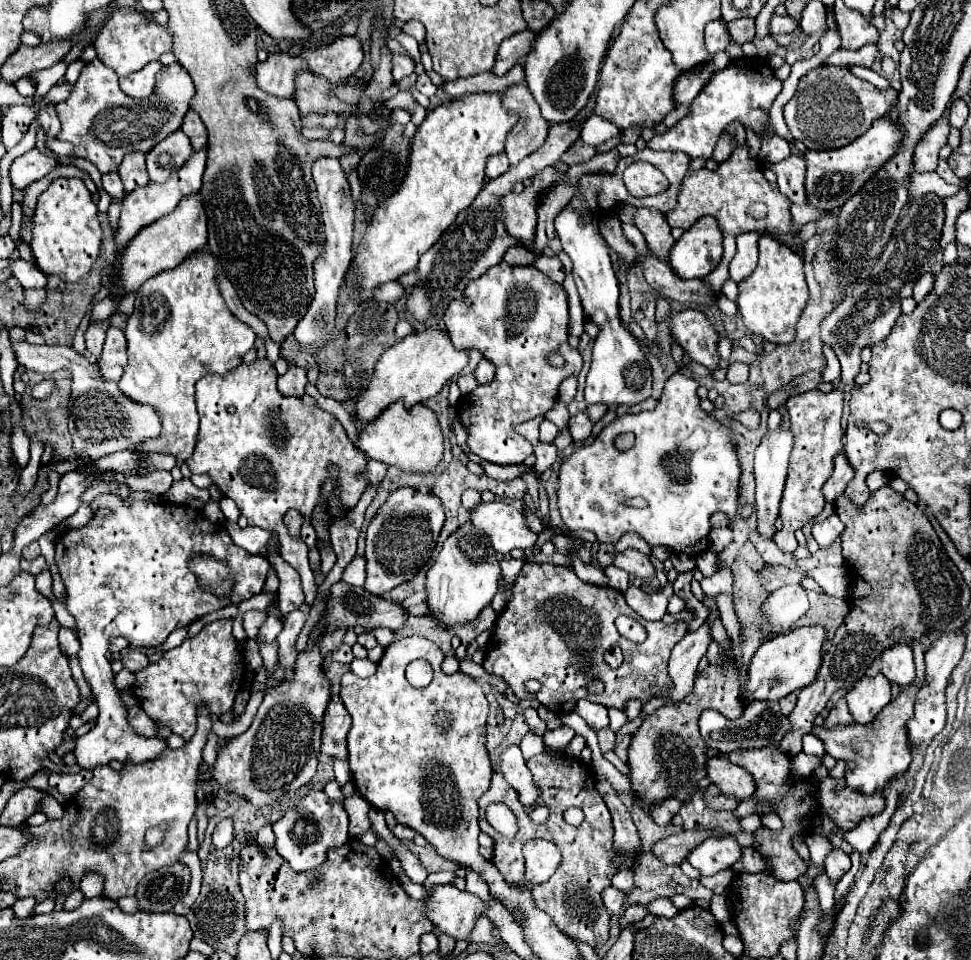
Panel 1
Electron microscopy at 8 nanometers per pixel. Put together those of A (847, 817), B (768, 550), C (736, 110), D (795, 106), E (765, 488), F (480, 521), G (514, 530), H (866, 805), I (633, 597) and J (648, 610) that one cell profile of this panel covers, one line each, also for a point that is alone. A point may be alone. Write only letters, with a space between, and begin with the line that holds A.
A H
B
C
D
E
F G
I J

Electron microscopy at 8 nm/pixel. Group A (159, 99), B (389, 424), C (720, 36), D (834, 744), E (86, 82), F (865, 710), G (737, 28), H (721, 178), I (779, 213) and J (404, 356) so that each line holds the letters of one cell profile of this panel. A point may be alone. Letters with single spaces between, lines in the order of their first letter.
A E
B
C
D
F
G
H I
J

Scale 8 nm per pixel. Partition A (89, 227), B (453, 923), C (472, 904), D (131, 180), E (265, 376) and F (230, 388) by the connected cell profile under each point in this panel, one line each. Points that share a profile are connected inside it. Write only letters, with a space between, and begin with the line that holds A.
A
B C
D
E F

